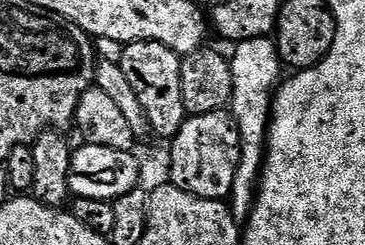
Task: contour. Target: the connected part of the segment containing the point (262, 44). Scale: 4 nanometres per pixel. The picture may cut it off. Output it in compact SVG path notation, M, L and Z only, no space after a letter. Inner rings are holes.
M258 38L234 43L235 55L229 61L233 72L233 96L229 113L235 119L235 127L239 133L241 156L237 164L237 176L233 176L233 188L229 205L231 215L236 220L243 220L250 215L257 193L261 171L267 149L267 127L271 124L271 104L273 95L280 85L279 48L271 38Z

